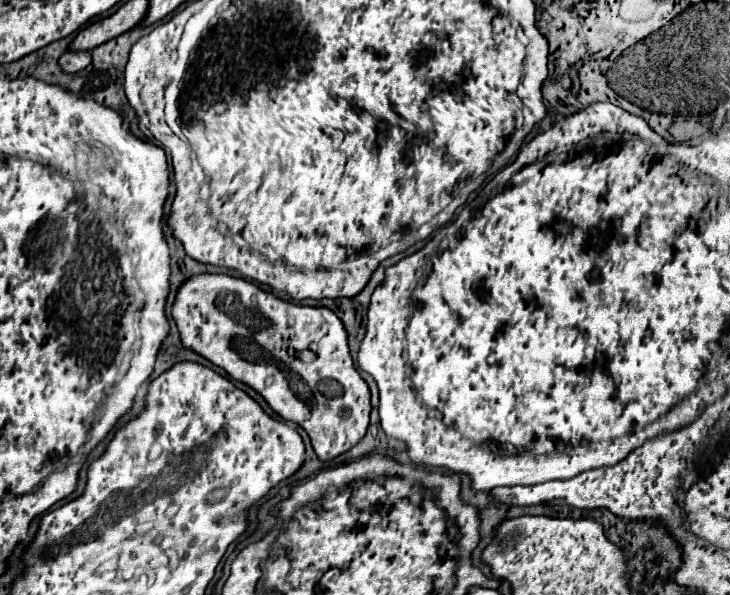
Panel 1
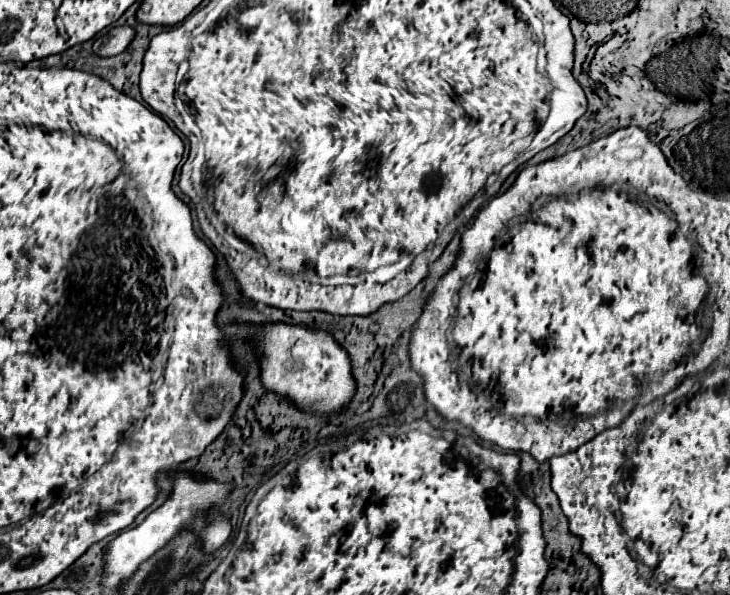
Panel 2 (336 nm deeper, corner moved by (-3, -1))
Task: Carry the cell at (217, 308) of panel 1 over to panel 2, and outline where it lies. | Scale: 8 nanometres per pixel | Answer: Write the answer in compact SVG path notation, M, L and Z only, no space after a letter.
M285 323L261 327L257 349L261 351L261 381L265 389L287 395L297 407L311 413L331 413L343 409L355 395L355 379L347 351L325 331L293 327Z

